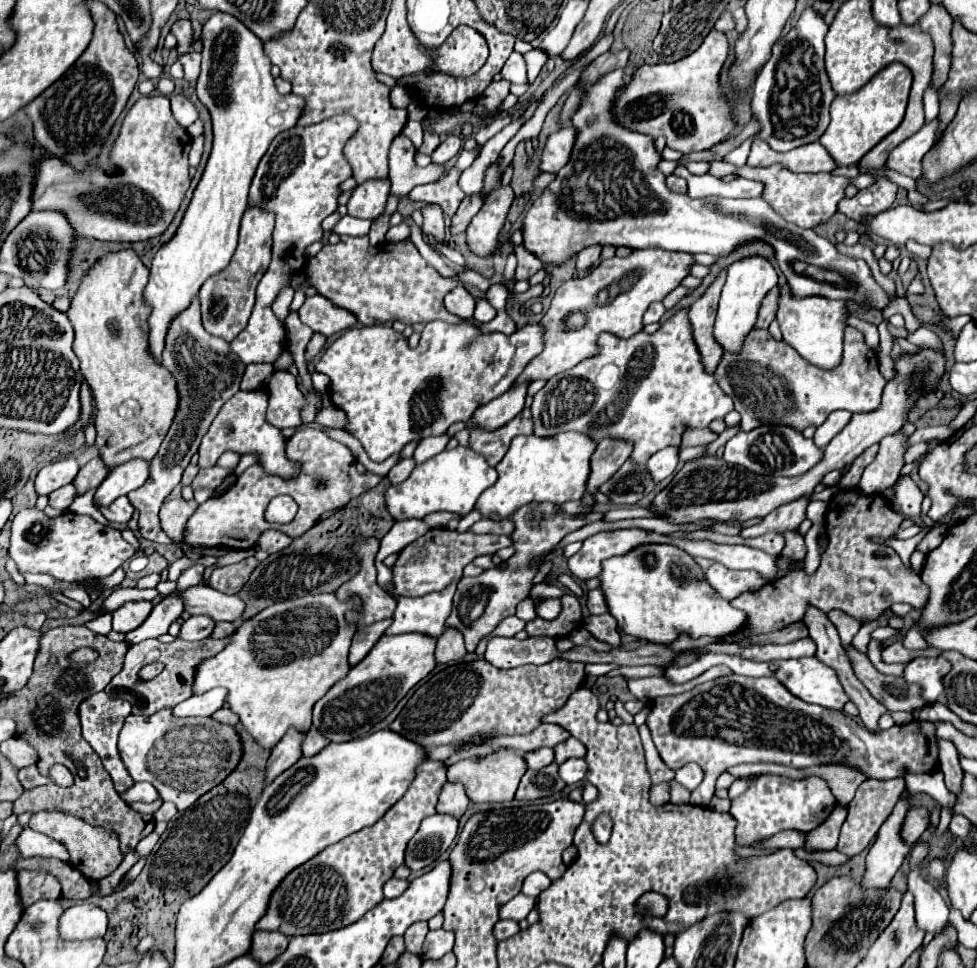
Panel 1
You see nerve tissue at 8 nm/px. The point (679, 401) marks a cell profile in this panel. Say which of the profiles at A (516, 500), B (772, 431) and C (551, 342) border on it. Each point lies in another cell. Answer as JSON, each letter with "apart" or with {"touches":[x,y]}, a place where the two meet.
{"A":{"touches":[566,431]},"B":"apart","C":{"touches":[596,349]}}

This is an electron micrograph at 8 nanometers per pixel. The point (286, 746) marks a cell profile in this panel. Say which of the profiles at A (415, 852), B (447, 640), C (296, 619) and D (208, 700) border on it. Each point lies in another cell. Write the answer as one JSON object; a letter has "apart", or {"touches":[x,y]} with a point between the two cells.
{"A":"apart","B":"apart","C":{"touches":[286,735]},"D":"apart"}

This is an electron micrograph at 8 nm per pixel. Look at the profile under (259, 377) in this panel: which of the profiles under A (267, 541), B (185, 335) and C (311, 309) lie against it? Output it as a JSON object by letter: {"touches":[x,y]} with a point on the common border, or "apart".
{"A":"apart","B":{"touches":[241,378]},"C":"apart"}

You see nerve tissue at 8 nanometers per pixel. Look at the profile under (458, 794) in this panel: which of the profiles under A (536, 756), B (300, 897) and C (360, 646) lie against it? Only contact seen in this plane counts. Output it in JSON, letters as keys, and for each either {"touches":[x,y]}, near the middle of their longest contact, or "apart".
{"A":"apart","B":{"touches":[439,797]},"C":"apart"}

